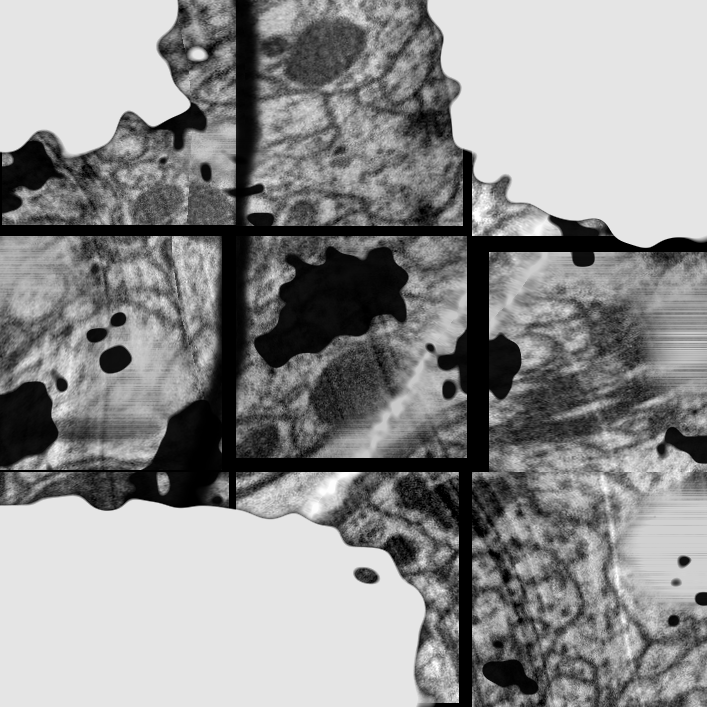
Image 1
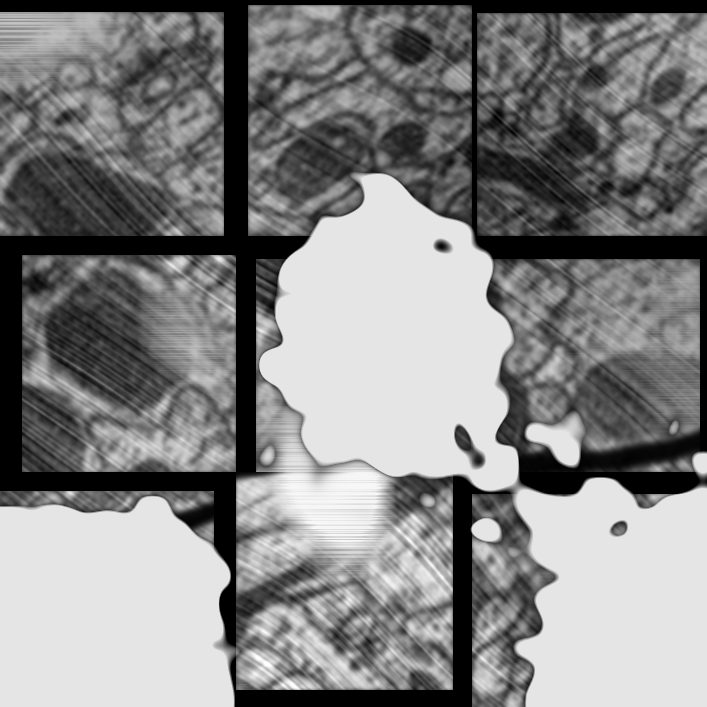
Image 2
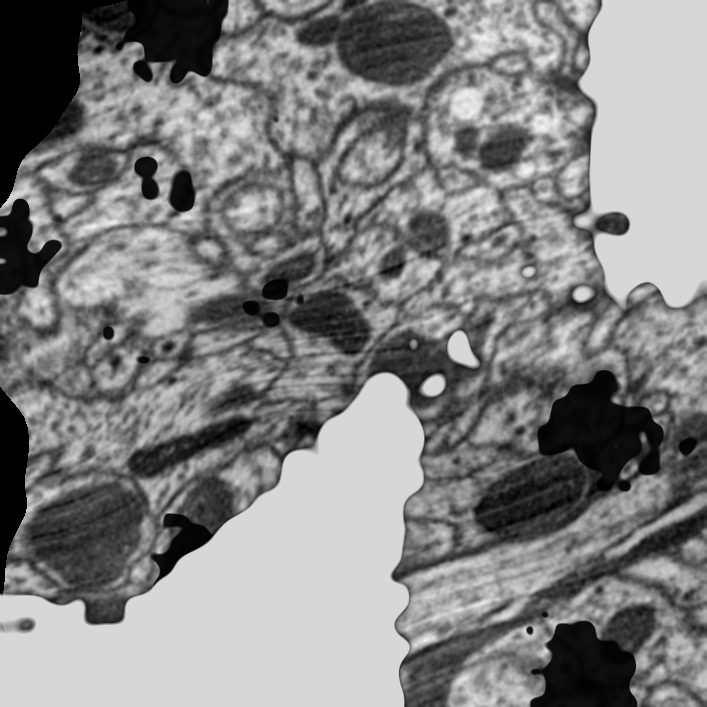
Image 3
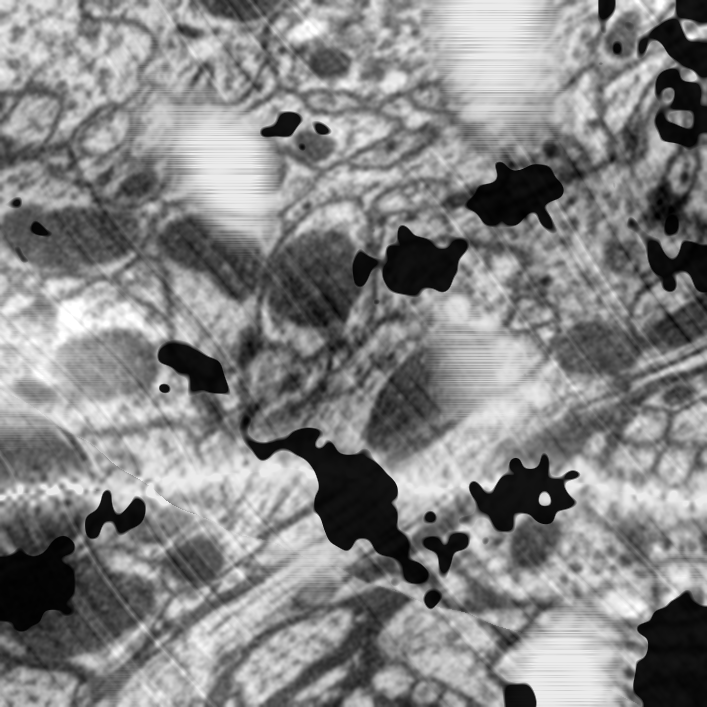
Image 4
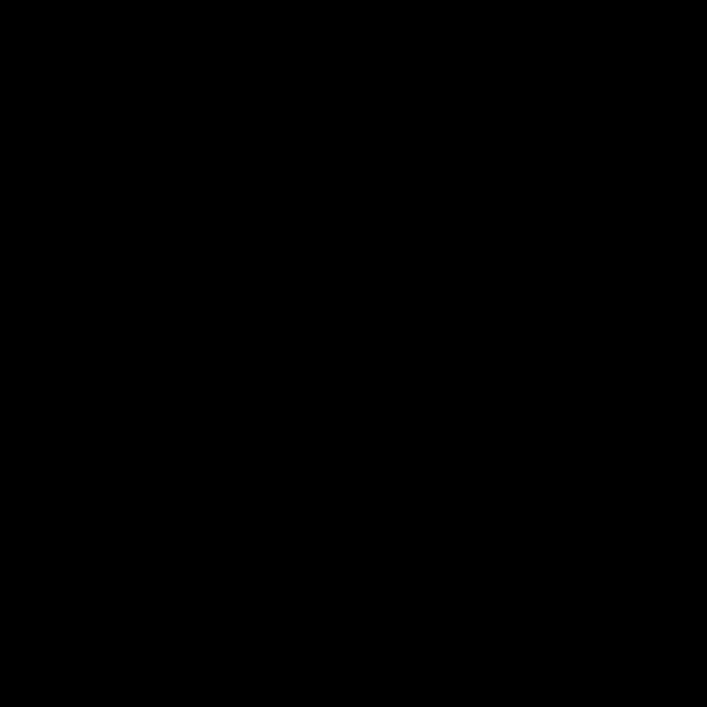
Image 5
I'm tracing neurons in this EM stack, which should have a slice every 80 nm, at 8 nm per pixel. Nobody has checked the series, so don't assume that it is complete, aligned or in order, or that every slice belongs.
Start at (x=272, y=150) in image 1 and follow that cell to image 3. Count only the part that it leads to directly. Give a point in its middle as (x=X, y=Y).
(x=498, y=245)

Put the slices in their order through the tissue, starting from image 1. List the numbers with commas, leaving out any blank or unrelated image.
1, 3, 4, 2

